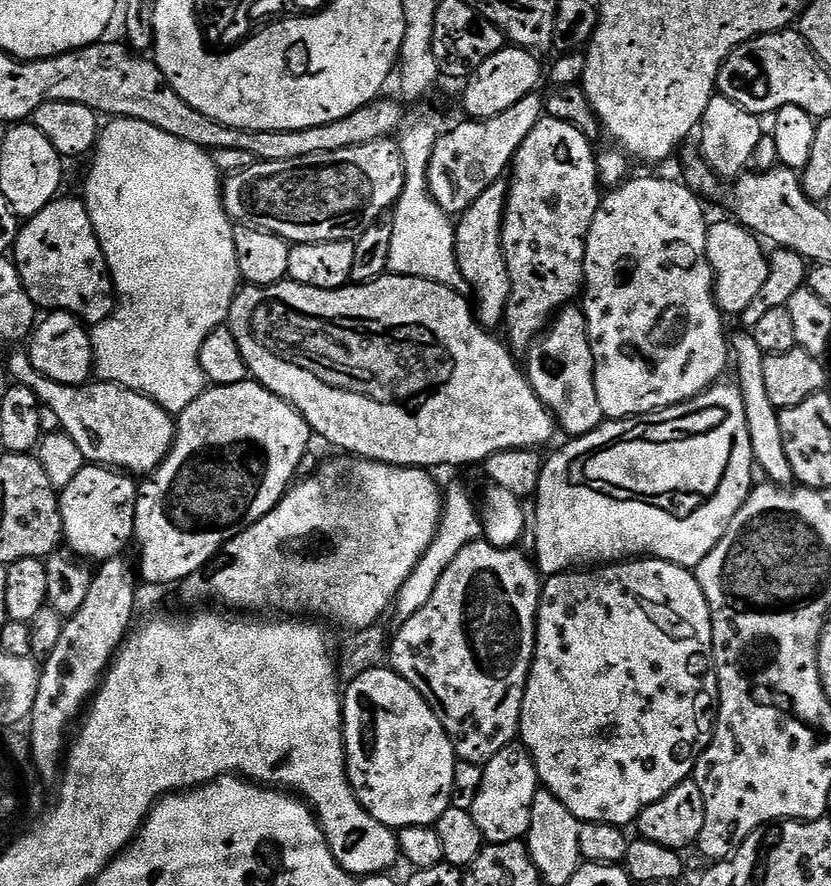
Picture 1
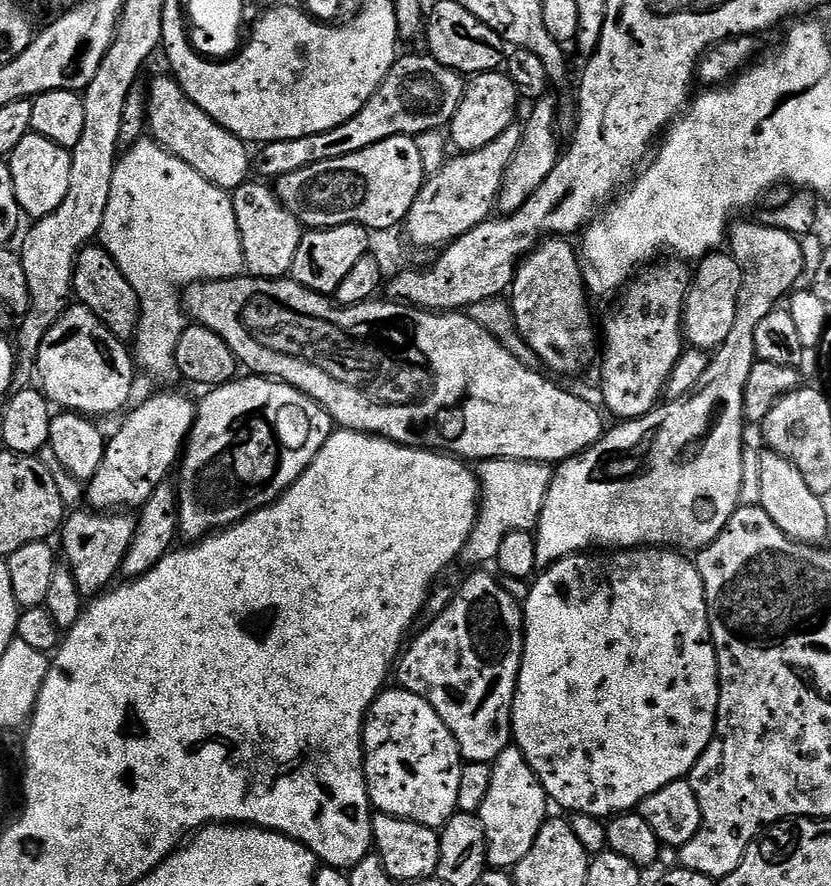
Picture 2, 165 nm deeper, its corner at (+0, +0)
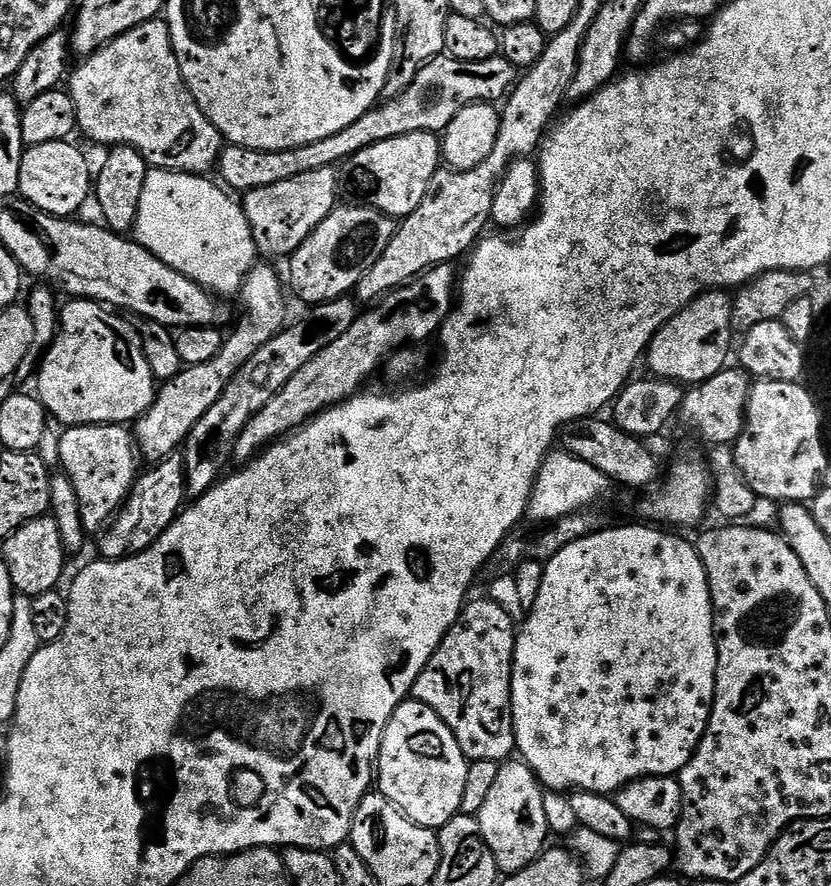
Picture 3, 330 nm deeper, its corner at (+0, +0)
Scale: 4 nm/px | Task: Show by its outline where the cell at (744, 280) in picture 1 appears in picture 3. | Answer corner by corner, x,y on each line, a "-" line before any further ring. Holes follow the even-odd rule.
709,290
695,296
680,310
673,320
669,320
652,343
648,345
646,364
653,377
661,380
674,380
681,386
699,386
704,381
714,378
729,363
728,351
733,351
731,344
733,297
724,290

